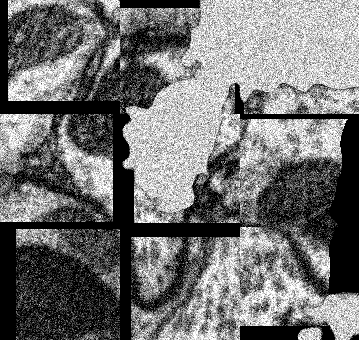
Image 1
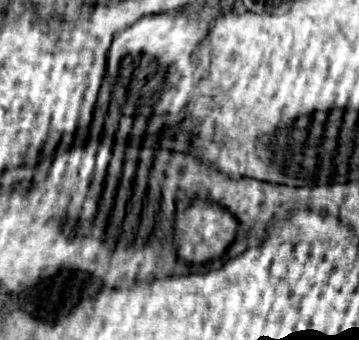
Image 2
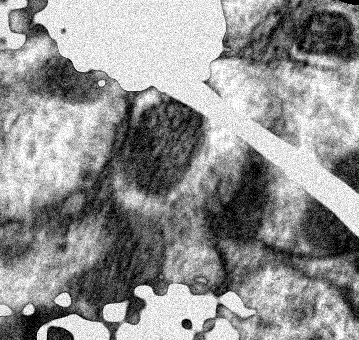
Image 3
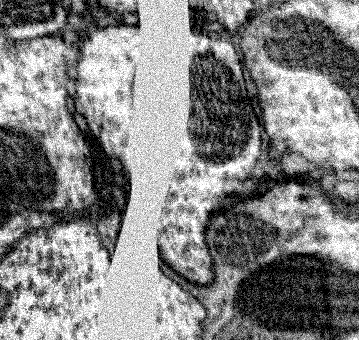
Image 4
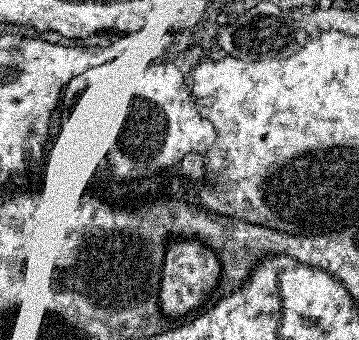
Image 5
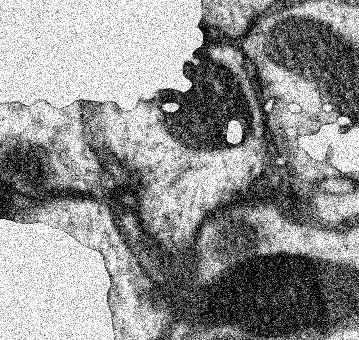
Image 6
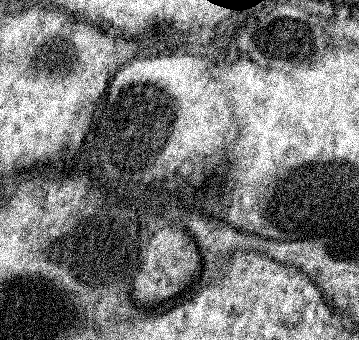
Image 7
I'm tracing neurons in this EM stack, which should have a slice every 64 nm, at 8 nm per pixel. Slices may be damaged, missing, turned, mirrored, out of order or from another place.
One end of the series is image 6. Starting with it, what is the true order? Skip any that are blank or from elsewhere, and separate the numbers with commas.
6, 1, 4, 3, 7, 5, 2

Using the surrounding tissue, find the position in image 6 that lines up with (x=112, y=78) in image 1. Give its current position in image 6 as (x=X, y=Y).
(x=233, y=86)

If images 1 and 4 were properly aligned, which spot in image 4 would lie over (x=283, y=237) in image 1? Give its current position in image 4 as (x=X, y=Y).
(x=22, y=229)

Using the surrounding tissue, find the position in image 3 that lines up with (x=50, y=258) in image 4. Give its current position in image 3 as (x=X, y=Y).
(x=302, y=301)

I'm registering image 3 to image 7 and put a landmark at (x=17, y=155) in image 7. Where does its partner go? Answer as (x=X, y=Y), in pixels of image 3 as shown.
(x=35, y=190)

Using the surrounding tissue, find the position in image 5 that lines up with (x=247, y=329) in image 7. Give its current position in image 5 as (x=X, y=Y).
(x=279, y=333)

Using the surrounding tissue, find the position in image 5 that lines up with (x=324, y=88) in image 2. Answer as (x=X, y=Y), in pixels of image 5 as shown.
(x=320, y=128)

